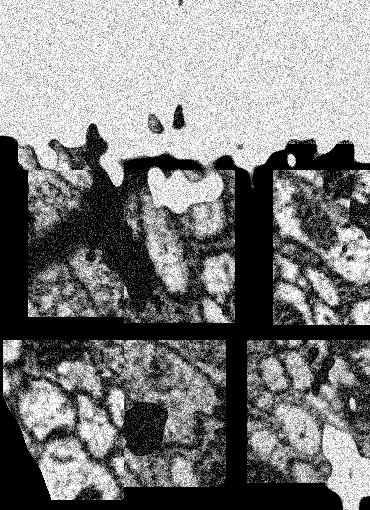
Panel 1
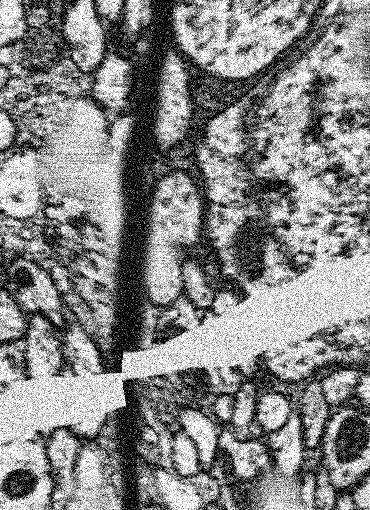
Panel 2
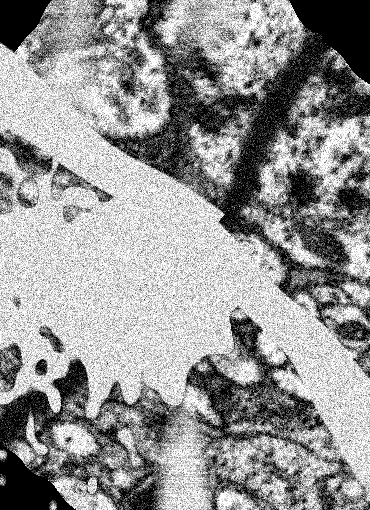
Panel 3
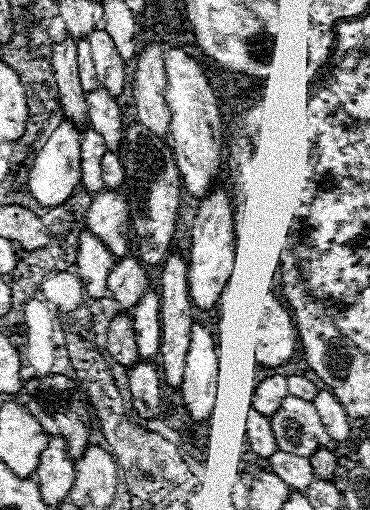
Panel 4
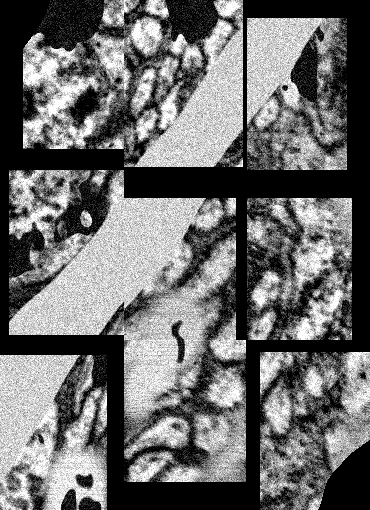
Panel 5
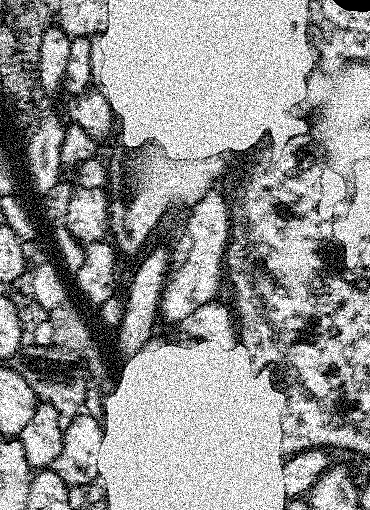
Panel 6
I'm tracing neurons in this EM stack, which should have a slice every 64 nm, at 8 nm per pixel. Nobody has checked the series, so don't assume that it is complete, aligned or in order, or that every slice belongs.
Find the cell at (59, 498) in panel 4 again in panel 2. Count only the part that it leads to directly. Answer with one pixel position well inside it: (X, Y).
(43, 358)

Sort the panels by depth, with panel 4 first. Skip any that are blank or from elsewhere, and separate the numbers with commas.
4, 6, 3, 1, 5, 2

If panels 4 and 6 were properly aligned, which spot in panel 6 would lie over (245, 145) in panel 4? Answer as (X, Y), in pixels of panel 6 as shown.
(252, 181)

